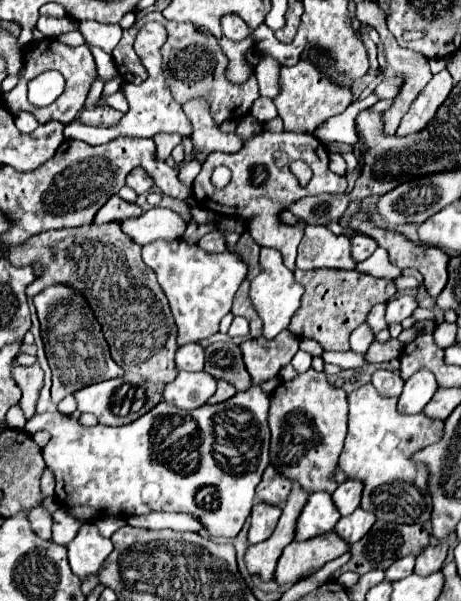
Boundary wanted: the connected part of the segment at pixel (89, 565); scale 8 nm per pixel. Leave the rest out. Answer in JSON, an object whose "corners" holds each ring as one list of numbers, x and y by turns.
{"corners":[[95,524,89,526,81,526,79,534,67,544,69,550,69,566,73,570,73,574,85,582,87,576,91,574,99,574,105,558,111,554,113,544,111,540,103,538]]}

